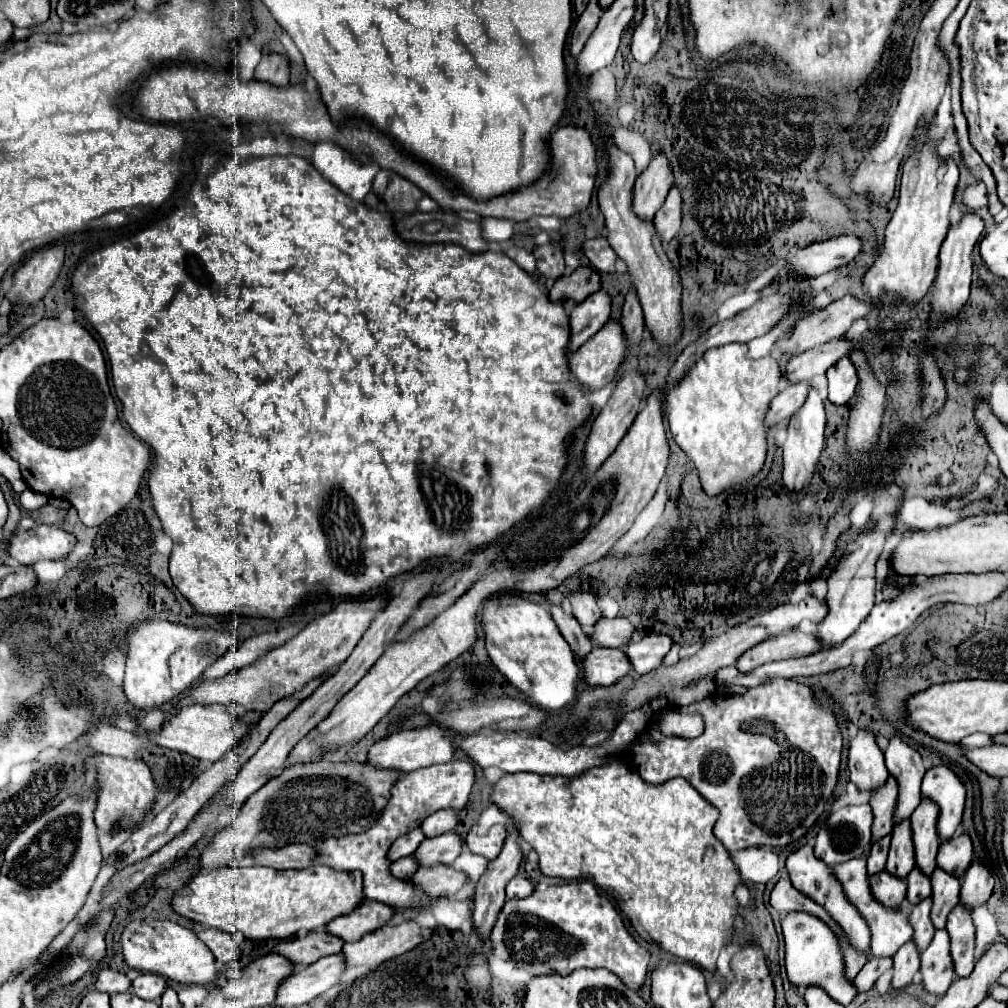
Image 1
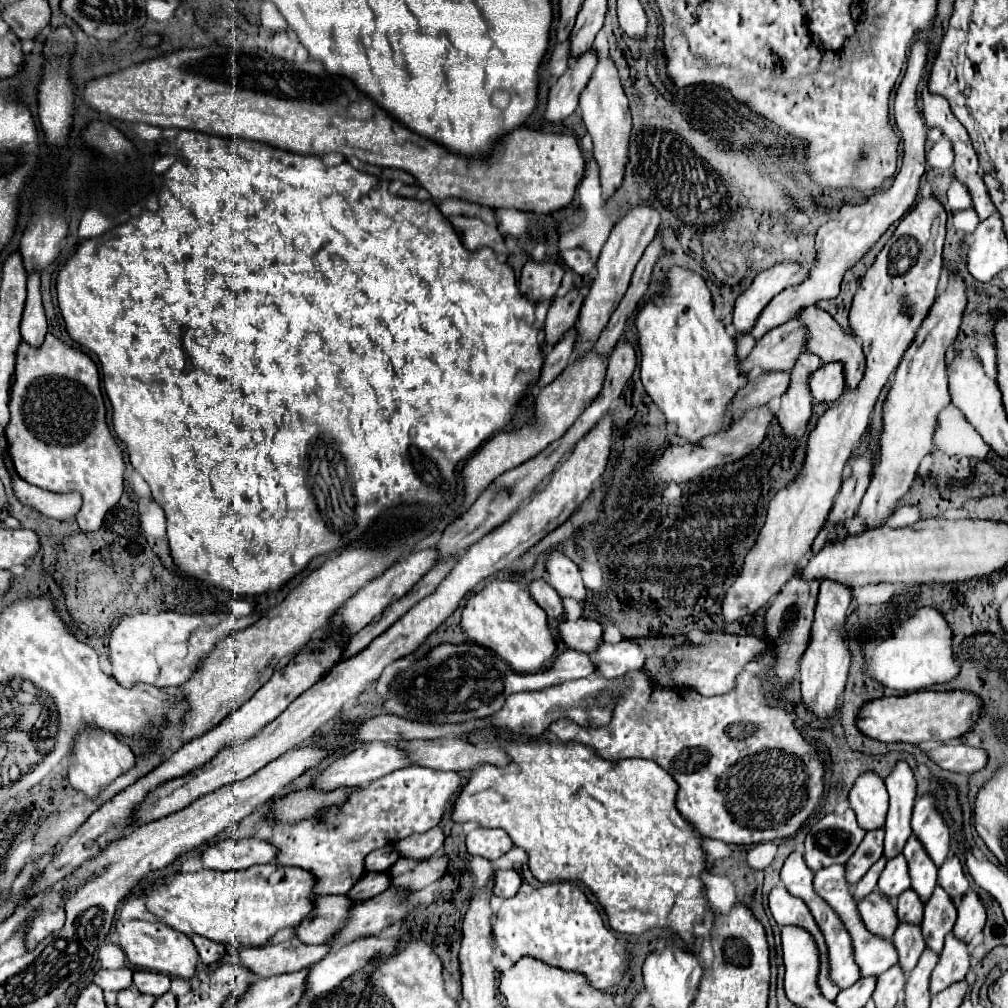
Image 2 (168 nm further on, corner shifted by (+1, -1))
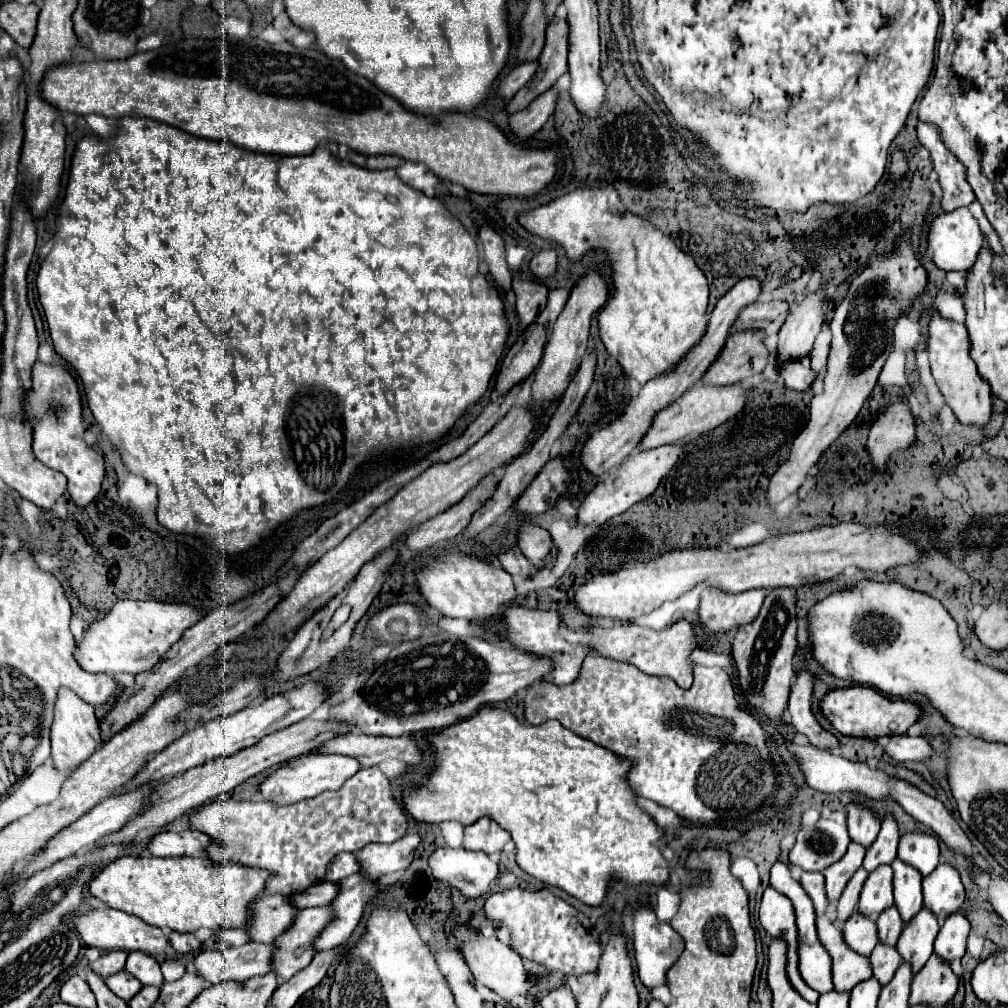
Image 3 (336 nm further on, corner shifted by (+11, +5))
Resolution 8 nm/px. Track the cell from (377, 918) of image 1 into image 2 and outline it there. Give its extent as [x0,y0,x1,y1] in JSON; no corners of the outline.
[294,896,354,944]

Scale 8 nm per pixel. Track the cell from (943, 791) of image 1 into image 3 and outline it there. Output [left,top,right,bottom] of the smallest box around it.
[898,830,938,876]

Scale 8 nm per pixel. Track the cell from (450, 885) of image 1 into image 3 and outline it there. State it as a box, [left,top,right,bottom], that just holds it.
[274,906,332,980]

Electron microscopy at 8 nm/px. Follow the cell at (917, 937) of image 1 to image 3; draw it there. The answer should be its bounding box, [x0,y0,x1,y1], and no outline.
[870,944,902,984]

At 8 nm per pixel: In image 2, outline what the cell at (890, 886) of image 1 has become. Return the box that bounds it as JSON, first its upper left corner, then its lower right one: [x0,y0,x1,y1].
[858,890,898,940]

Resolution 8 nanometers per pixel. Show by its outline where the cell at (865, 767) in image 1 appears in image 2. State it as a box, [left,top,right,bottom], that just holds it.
[850,772,888,830]

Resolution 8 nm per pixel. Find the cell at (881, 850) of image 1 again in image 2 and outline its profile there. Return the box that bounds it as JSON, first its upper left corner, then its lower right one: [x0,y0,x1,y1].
[854,858,886,902]

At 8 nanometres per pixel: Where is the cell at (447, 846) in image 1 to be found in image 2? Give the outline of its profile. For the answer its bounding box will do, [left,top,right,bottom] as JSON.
[388,854,448,890]

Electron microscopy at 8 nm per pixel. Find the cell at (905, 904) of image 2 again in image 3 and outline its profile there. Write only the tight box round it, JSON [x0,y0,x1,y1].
[876,906,904,944]

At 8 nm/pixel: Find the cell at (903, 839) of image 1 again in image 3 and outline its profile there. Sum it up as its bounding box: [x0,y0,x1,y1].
[858,864,894,916]

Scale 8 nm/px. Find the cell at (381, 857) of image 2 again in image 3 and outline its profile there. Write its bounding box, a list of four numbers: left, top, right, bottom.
[326,852,360,880]

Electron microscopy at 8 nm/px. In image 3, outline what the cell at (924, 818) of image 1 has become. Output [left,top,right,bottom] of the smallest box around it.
[892,862,922,922]

